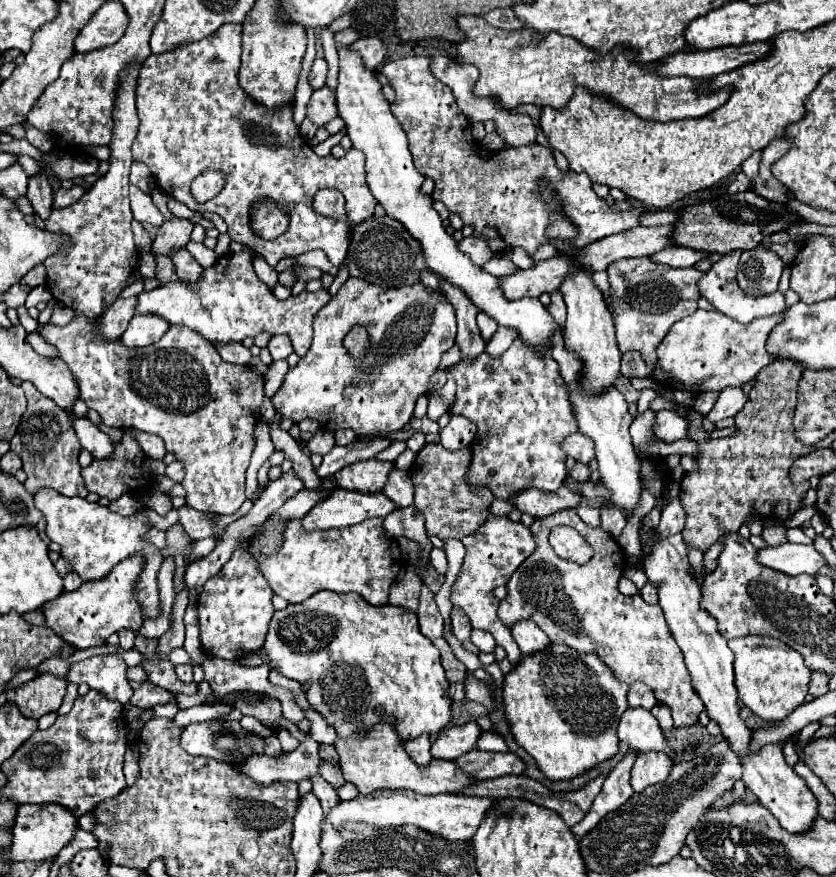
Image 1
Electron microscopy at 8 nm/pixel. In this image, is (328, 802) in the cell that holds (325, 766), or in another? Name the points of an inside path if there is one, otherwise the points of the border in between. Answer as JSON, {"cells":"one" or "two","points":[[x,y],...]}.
{"cells":"two","points":[[319,773],[336,790]]}

